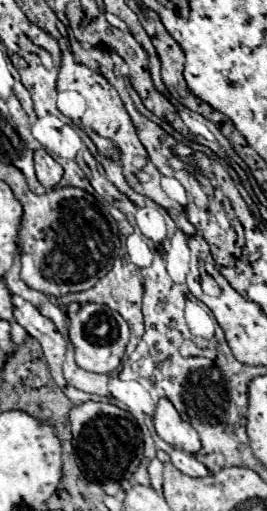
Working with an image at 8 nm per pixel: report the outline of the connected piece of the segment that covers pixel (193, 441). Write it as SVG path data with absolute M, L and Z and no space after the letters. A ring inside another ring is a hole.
M164 397L156 405L154 427L156 433L176 449L182 449L186 453L196 453L200 449L200 437L196 429L190 423L182 421L174 405Z

